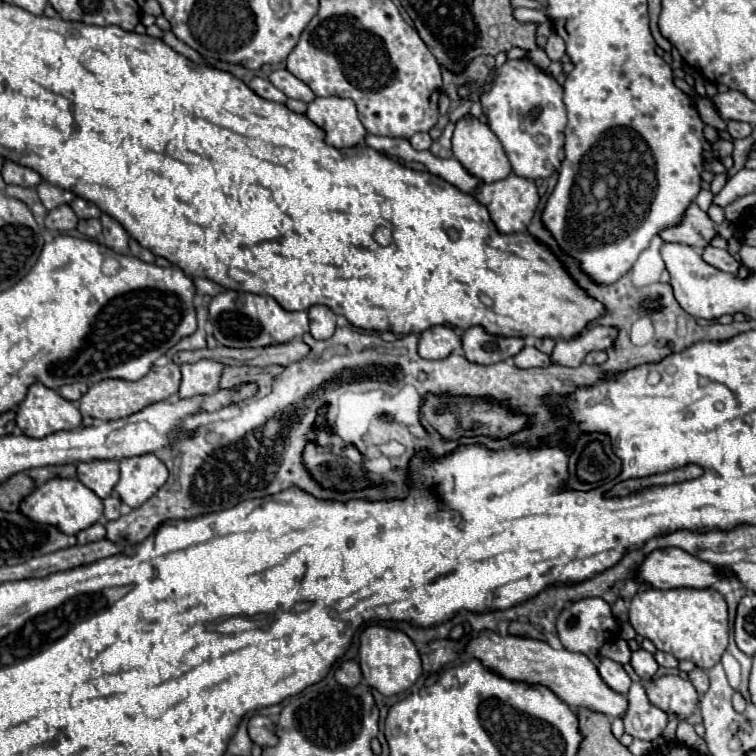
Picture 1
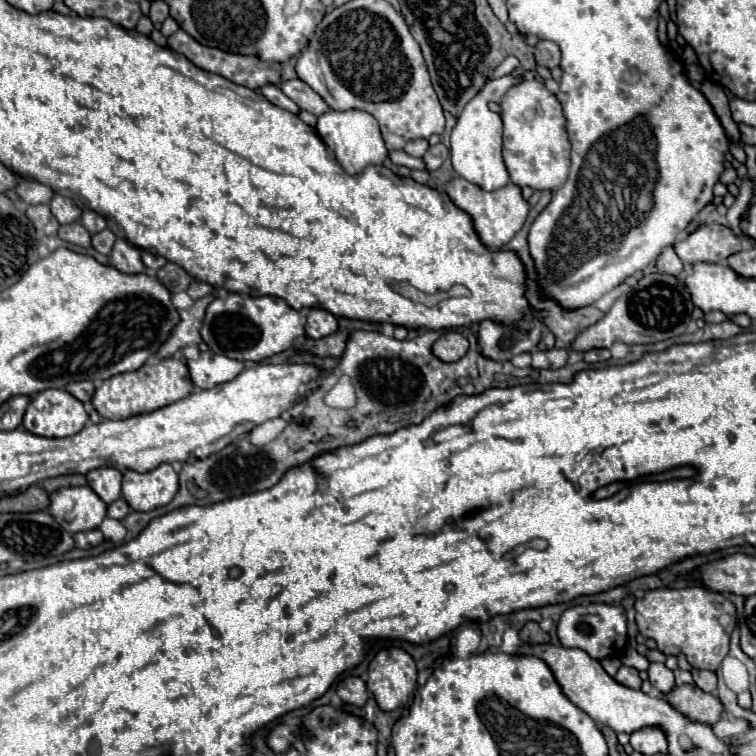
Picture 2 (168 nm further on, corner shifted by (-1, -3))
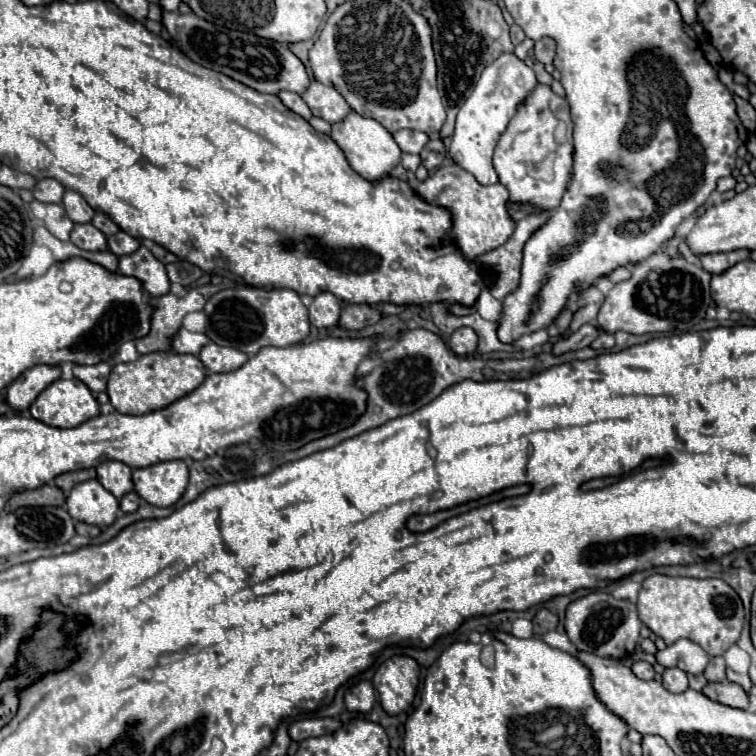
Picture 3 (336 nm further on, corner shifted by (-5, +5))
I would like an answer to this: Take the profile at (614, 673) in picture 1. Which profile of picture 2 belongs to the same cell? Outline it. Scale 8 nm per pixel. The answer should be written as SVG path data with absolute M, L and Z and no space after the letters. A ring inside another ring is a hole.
M621 667L615 675L615 679L631 689L639 689L641 687L641 677L639 677L639 671L633 669L633 667Z

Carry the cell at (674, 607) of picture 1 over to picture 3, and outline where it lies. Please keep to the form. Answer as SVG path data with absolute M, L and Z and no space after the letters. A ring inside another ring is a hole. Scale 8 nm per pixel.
M651 575L639 591L639 619L667 645L685 637L701 645L709 655L723 655L743 629L745 613L739 595L719 578L696 579Z

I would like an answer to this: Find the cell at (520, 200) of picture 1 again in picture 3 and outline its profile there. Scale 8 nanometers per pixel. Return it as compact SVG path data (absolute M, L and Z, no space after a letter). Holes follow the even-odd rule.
M457 165L439 167L433 175L429 175L423 183L419 183L417 193L433 205L443 205L453 213L453 229L451 239L459 245L463 255L475 259L499 245L503 245L513 233L513 219L507 211L509 191L501 183L495 185L479 185L477 179Z

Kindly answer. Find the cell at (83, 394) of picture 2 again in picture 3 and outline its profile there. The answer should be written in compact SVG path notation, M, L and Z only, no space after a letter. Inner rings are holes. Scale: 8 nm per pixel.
M99 363L99 365L75 365L73 367L73 375L77 379L81 379L93 393L101 393L107 387L107 379L111 373L111 365L109 363Z

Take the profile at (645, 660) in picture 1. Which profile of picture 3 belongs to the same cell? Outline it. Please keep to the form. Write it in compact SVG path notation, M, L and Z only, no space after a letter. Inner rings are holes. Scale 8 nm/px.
M669 667L663 671L663 687L671 693L683 693L689 683L687 683L687 673L677 669L677 667Z

